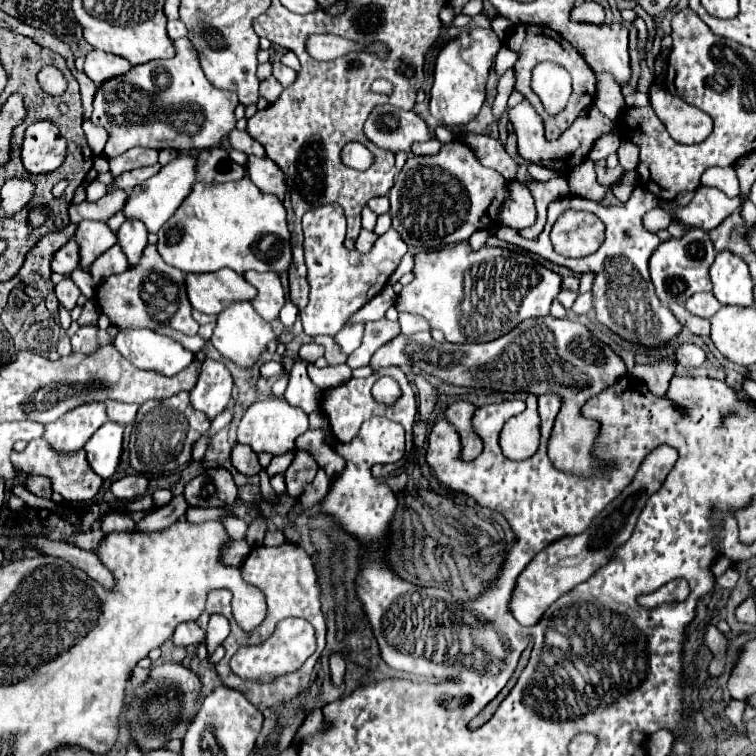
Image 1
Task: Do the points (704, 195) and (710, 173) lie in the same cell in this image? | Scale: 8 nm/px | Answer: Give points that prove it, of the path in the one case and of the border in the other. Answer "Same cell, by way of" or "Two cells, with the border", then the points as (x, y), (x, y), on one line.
Two cells, with the border (701, 185), (707, 185), (718, 188), (719, 190), (721, 190), (721, 192), (724, 192), (727, 196), (730, 197), (737, 197), (740, 194)

